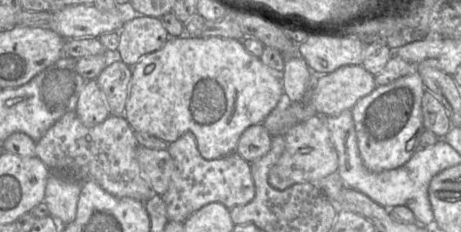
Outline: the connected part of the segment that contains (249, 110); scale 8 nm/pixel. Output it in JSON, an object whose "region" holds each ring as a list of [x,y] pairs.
{"region":[[[182,35],[170,37],[167,42],[154,52],[144,55],[135,65],[130,66],[132,77],[128,87],[128,97],[124,111],[124,117],[134,131],[146,132],[165,142],[173,143],[184,133],[192,132],[196,138],[197,148],[201,156],[206,160],[213,160],[224,157],[235,152],[242,133],[250,126],[262,124],[269,113],[284,100],[284,91],[281,81],[281,74],[274,73],[266,66],[259,57],[254,56],[246,50],[242,40],[223,37],[196,37]]]}

